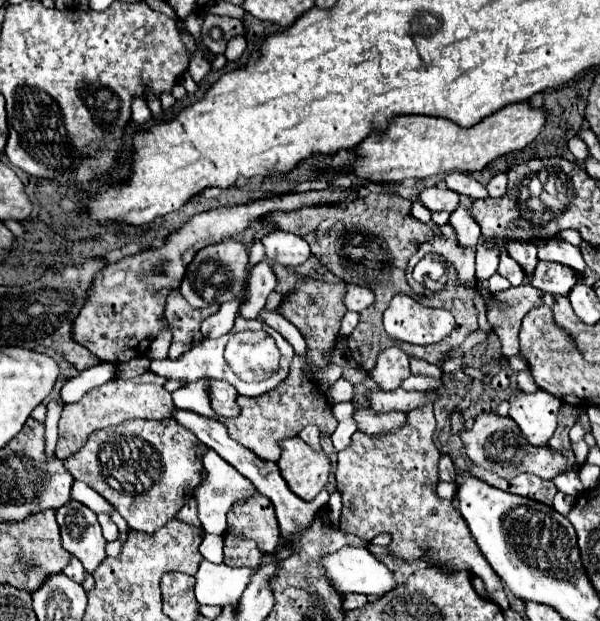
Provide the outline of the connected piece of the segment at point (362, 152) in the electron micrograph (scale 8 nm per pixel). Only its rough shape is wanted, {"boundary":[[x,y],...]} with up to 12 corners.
{"boundary":[[547,109],[473,127],[405,115],[359,143],[351,173],[405,181],[481,171],[525,149]]}

